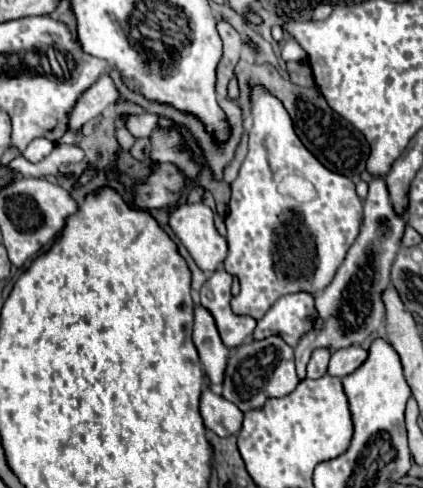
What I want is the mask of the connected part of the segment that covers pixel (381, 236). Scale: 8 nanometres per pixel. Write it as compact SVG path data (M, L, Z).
M364 171L361 178L369 184L369 194L363 200L363 226L355 244L349 248L341 268L337 270L333 282L315 296L315 318L313 328L303 334L295 348L295 366L297 376L305 378L305 366L311 350L327 346L329 340L337 340L337 346L353 346L361 344L369 338L385 318L385 308L381 302L381 292L389 286L391 264L399 250L399 240L405 230L405 220L397 218L391 206L391 198L387 194L387 186L381 178L373 178Z

